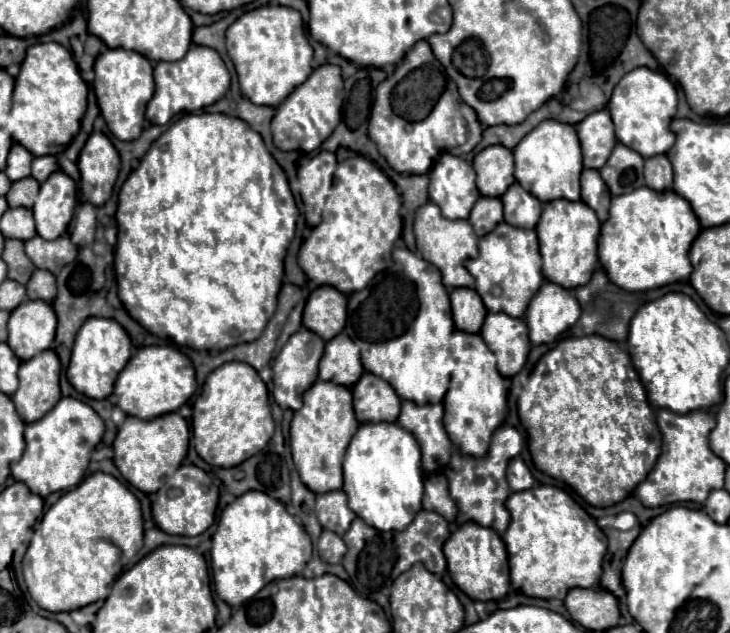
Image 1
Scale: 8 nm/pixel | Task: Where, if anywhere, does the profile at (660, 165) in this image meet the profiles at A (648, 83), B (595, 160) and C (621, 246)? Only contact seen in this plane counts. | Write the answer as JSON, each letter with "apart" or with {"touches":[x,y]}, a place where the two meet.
{"A":{"touches":[654,155]},"B":"apart","C":{"touches":[657,189]}}

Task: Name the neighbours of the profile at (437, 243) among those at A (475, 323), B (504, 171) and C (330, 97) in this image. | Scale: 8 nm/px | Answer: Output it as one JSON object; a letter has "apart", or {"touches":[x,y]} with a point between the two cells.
{"A":{"touches":[461,286]},"B":"apart","C":"apart"}

